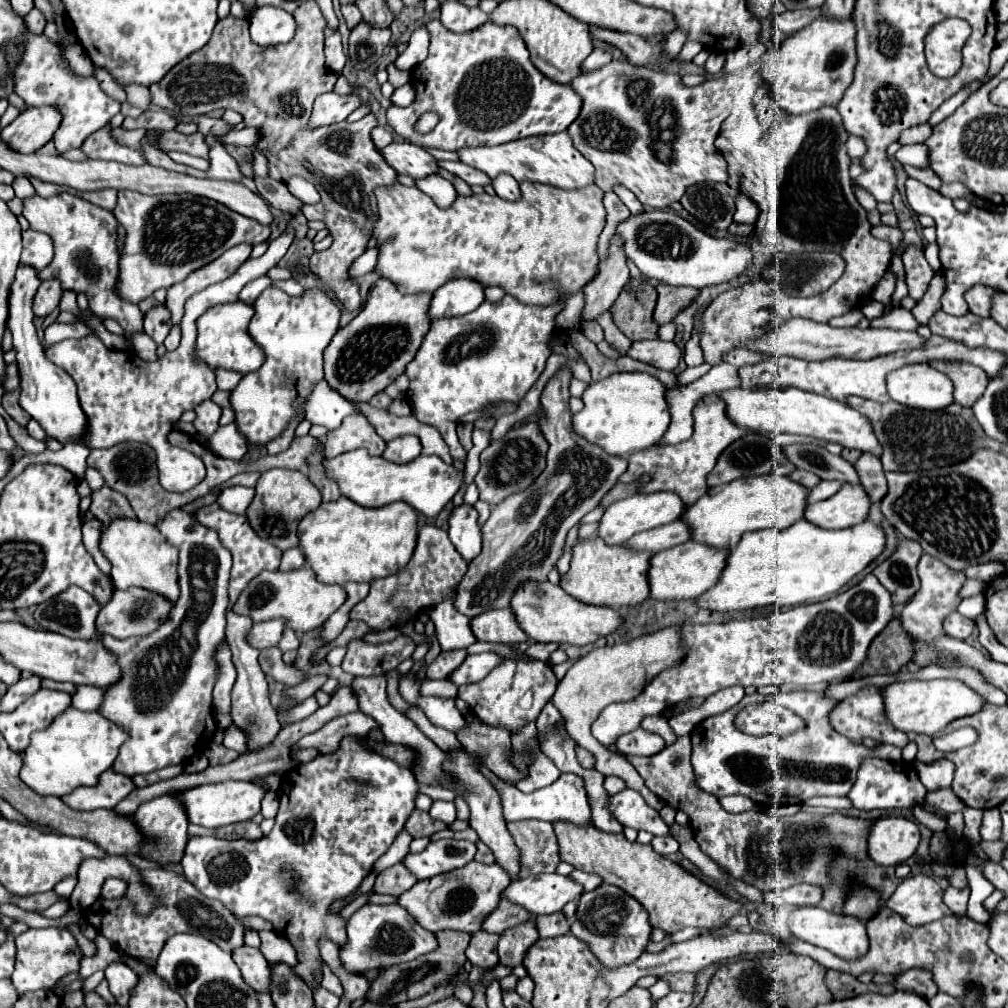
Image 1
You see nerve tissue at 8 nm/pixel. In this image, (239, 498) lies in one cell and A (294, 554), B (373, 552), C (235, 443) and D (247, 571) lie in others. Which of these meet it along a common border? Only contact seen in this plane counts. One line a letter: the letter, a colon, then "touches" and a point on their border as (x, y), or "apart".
A: apart
B: apart
C: apart
D: touches (227, 510)

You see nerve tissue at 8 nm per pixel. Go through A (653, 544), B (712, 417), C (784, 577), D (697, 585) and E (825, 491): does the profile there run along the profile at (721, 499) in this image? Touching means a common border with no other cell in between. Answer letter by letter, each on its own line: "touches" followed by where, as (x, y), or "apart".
A: touches (688, 525)
B: touches (699, 497)
C: touches (765, 529)
D: touches (710, 545)
E: touches (807, 496)

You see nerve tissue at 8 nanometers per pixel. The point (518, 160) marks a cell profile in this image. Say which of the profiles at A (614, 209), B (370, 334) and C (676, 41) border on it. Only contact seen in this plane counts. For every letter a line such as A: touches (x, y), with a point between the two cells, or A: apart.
A: apart
B: apart
C: apart

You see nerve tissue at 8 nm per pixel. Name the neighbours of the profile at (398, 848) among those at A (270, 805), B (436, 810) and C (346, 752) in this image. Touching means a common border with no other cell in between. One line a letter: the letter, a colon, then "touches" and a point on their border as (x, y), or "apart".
A: apart
B: apart
C: touches (386, 850)

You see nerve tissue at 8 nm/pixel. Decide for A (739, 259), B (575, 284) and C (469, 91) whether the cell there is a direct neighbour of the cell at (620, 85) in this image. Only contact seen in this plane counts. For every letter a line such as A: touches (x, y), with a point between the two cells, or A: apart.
A: touches (657, 209)
B: touches (600, 187)
C: touches (580, 106)

